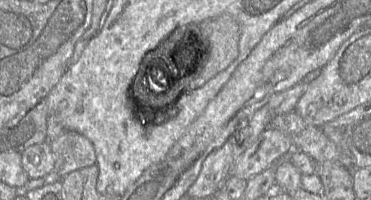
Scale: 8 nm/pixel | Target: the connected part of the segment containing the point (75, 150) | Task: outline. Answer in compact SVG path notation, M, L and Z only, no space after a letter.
M64 130L49 142L55 157L54 170L61 178L67 174L96 164L93 144L85 136Z

